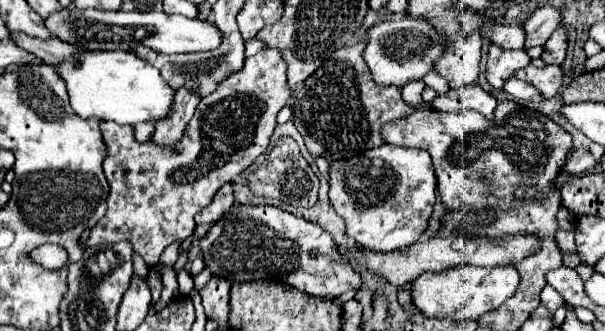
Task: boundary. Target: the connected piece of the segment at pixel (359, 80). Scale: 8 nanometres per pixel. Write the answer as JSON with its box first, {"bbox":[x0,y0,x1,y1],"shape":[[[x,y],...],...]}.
{"bbox":[293,39,413,161],"shape":[[[365,39],[353,47],[343,47],[333,57],[323,61],[323,65],[305,81],[305,85],[295,91],[293,103],[293,123],[313,157],[325,157],[327,161],[349,159],[363,149],[373,149],[385,143],[381,137],[381,127],[389,121],[407,117],[413,107],[409,107],[399,87],[377,87],[369,67],[365,65],[361,51]]]}

